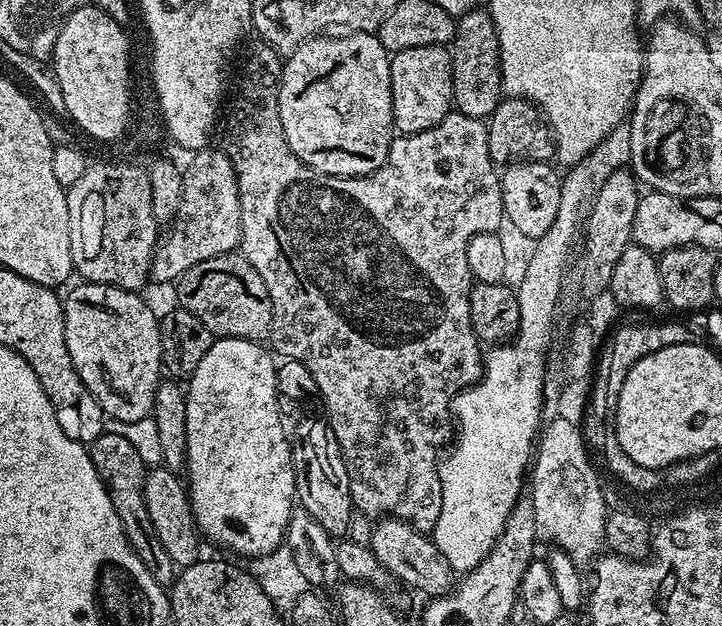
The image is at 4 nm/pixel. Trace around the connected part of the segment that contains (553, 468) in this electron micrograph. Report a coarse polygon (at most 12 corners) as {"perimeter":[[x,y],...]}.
{"perimeter":[[543,429],[530,472],[536,537],[579,566],[607,509],[583,431]]}

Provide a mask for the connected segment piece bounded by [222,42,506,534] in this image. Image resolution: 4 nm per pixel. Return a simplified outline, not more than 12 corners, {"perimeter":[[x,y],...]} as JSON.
{"perimeter":[[281,53],[222,112],[239,251],[353,509],[428,534],[506,220],[453,110],[368,176],[286,142]]}

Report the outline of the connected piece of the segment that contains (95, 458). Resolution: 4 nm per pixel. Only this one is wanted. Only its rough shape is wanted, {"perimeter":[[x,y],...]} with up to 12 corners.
{"perimeter":[[104,431],[90,455],[150,578],[178,575],[146,510],[141,455]]}

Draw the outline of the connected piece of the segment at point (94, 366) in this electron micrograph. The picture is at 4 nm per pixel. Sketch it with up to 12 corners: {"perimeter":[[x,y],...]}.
{"perimeter":[[80,282],[66,350],[105,417],[151,417],[162,383],[143,295]]}

